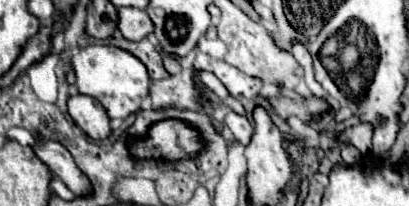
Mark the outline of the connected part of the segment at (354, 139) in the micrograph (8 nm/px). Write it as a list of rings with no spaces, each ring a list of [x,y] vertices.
[[[358,124],[354,128],[350,128],[350,132],[340,132],[340,140],[344,144],[352,142],[362,154],[368,154],[372,144],[370,144],[370,138],[372,138],[372,132],[374,132],[374,126],[372,124]]]

